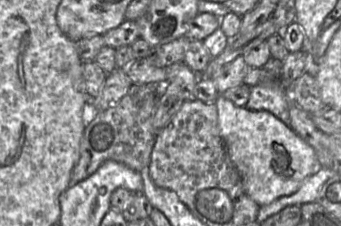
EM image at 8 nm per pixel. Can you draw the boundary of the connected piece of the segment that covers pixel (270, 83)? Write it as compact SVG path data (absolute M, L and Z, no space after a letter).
M269 58L264 65L268 79L251 87L249 100L245 108L251 111L268 111L290 127L289 108L294 102L287 101L285 88L279 80L282 61Z

